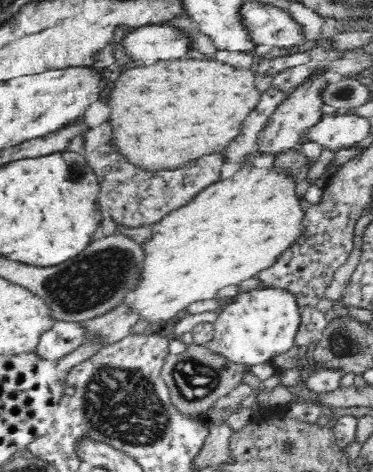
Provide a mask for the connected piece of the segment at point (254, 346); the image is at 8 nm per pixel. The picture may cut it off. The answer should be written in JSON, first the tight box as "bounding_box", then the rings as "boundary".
{"bounding_box":[214,288,300,365],"boundary":[[[281,288],[254,289],[239,293],[226,305],[214,321],[214,339],[219,344],[218,352],[230,361],[249,365],[272,362],[277,356],[294,347],[294,336],[300,325],[300,308],[296,298]]]}

